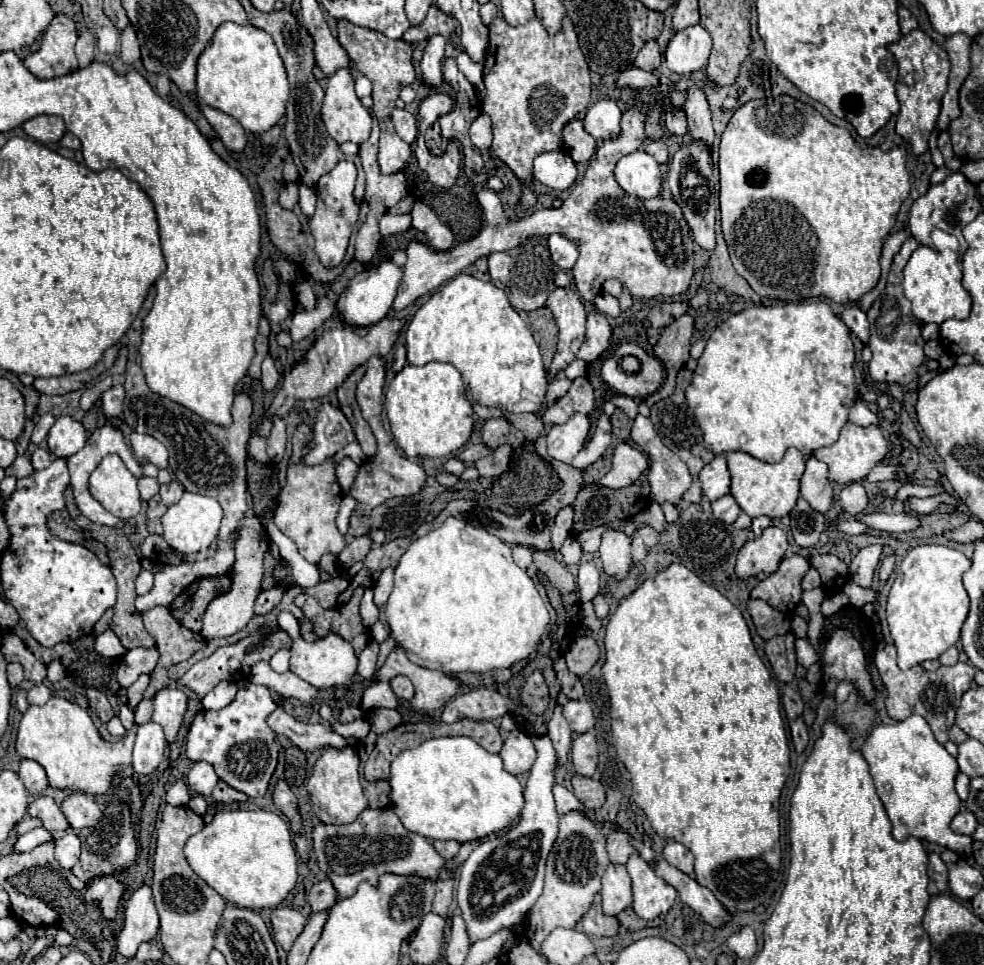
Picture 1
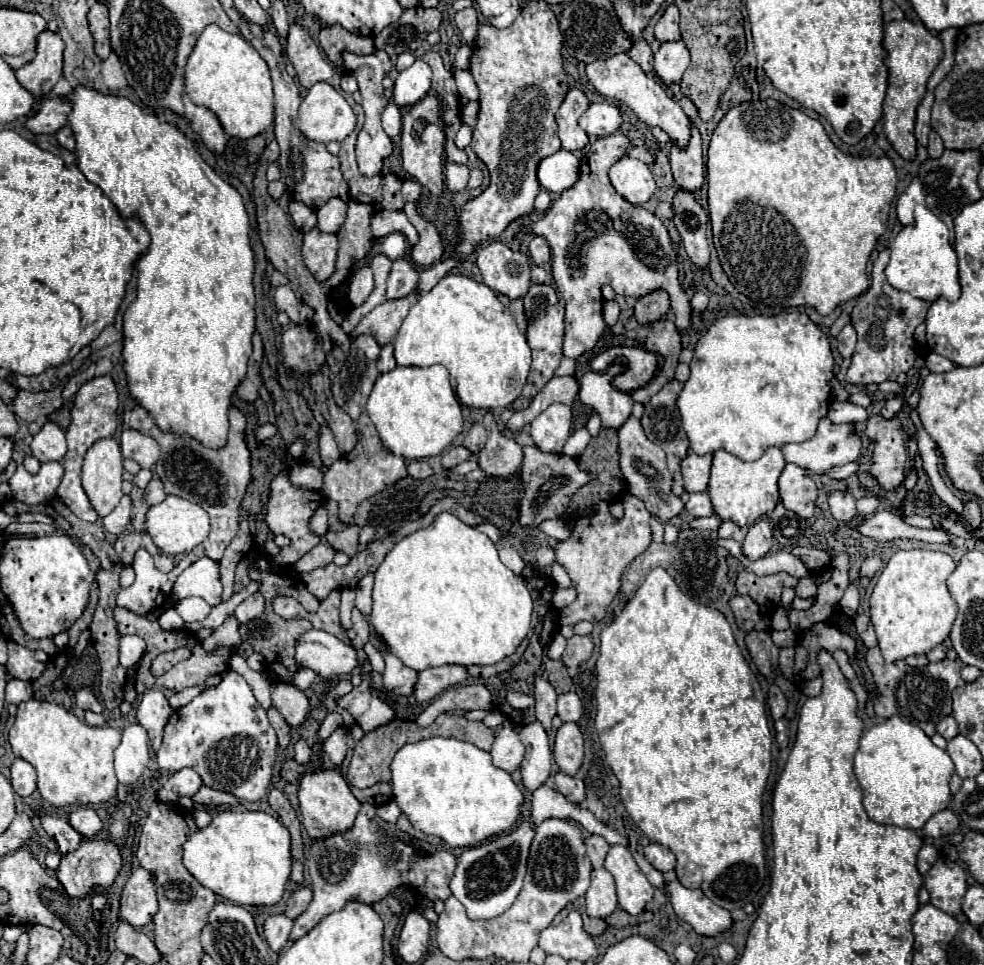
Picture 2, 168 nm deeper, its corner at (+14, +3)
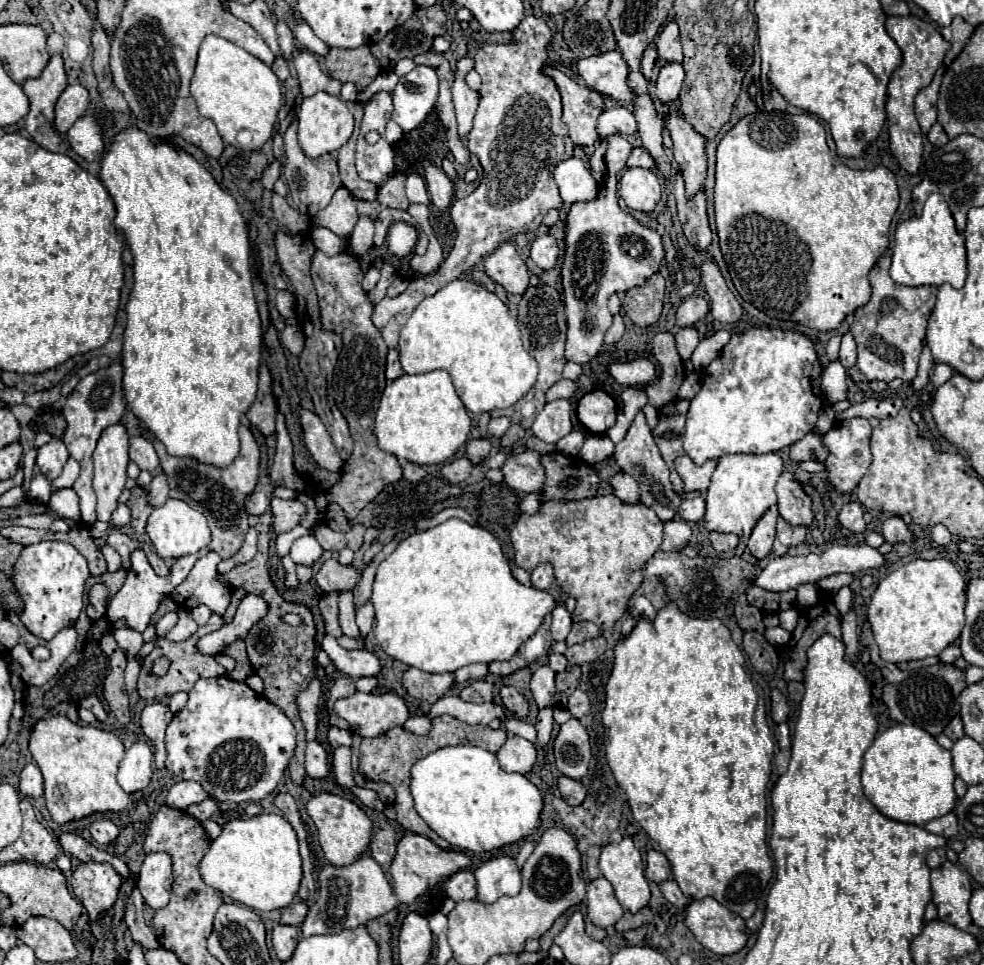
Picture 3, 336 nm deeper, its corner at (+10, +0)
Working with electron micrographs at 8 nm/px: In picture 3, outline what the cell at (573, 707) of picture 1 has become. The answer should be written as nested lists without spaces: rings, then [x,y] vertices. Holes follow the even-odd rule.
[[[577,688],[569,696],[569,706],[567,708],[573,714],[573,718],[583,718],[589,712],[589,696],[587,696],[587,692],[583,692],[583,690]]]

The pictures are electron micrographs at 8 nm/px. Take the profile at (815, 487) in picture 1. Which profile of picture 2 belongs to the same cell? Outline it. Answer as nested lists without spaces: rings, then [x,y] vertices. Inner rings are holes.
[[[787,463],[781,477],[779,477],[779,495],[781,503],[795,511],[799,517],[811,517],[815,511],[815,499],[817,499],[817,485],[815,481],[805,473],[803,467],[795,463]]]

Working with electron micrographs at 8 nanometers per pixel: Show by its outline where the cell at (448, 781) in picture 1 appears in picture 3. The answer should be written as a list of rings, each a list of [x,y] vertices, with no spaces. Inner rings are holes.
[[[463,744],[431,752],[411,770],[411,794],[417,814],[453,848],[481,854],[511,846],[537,832],[543,798],[523,774],[501,770],[495,754]]]

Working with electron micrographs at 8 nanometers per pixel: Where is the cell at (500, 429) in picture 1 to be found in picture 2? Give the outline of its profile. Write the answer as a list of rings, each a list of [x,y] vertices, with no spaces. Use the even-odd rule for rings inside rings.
[[[475,423],[475,425],[471,427],[471,431],[467,433],[463,445],[465,445],[469,451],[473,451],[473,455],[477,455],[479,449],[485,445],[485,441],[487,441],[487,431],[485,431],[485,427],[483,427],[481,423]]]

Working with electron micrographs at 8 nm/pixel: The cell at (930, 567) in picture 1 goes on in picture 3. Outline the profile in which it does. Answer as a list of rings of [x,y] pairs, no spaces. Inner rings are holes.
[[[915,560],[909,562],[887,578],[883,578],[871,598],[867,608],[867,620],[871,622],[875,642],[879,646],[879,654],[885,662],[909,662],[909,660],[923,660],[929,656],[939,656],[949,644],[953,644],[965,624],[963,608],[965,608],[965,580],[959,570],[947,560]]]

